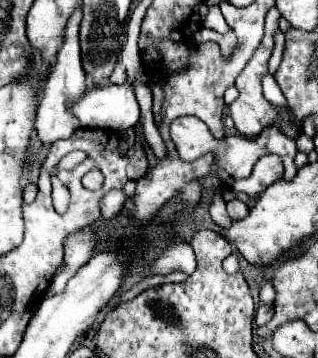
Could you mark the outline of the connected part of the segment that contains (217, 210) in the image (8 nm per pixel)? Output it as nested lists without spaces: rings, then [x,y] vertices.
[[[215,192],[215,194],[213,194],[213,202],[211,202],[211,206],[209,206],[209,212],[211,212],[213,222],[215,222],[217,226],[221,226],[221,228],[227,228],[229,222],[233,222],[233,220],[229,220],[229,214],[227,214],[227,210],[225,210],[225,200],[223,200],[223,194],[221,194],[221,192]]]

